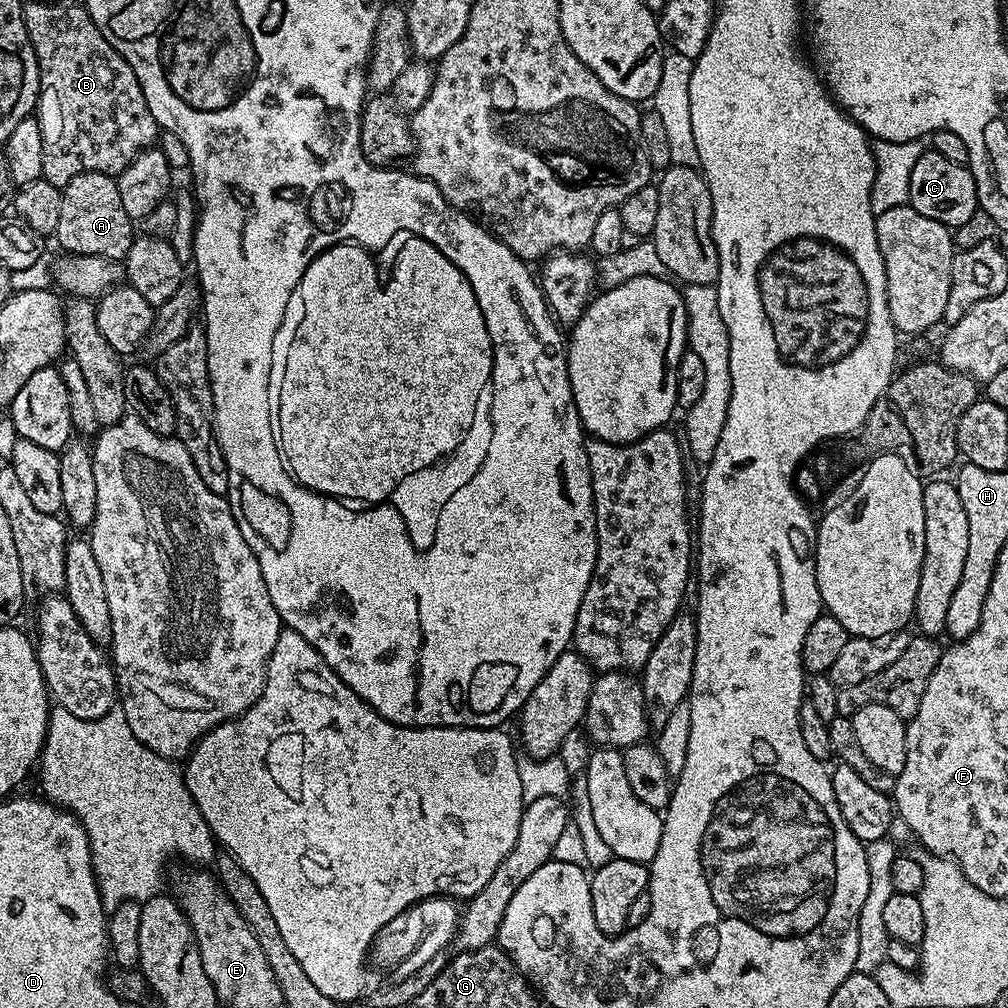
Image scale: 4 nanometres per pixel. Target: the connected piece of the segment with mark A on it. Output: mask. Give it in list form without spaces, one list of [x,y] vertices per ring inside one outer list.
[[[83,172],[73,178],[68,184],[63,185],[62,214],[58,218],[54,240],[57,240],[64,247],[63,251],[65,253],[75,254],[77,256],[104,256],[107,260],[123,261],[134,239],[132,227],[134,227],[134,221],[132,217],[126,214],[126,210],[122,206],[120,185],[109,173]]]

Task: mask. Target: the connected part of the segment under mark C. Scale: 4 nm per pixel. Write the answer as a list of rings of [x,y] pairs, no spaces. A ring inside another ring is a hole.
[[[925,150],[910,172],[907,203],[918,210],[918,214],[934,218],[934,222],[942,222],[950,230],[957,230],[970,223],[972,215],[977,215],[976,183],[965,165],[950,162],[950,158],[942,158],[942,154]]]

